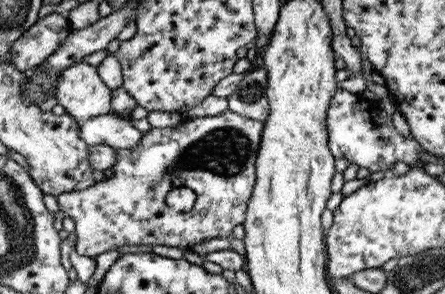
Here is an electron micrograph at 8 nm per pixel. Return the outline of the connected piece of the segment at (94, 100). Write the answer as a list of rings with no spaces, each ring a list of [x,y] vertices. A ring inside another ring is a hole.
[[[81,61],[69,66],[68,69],[64,69],[60,73],[58,82],[55,95],[57,104],[64,106],[65,112],[72,118],[76,118],[80,123],[113,112],[112,90],[109,86],[106,86],[101,75],[98,74],[97,68],[93,65]]]

